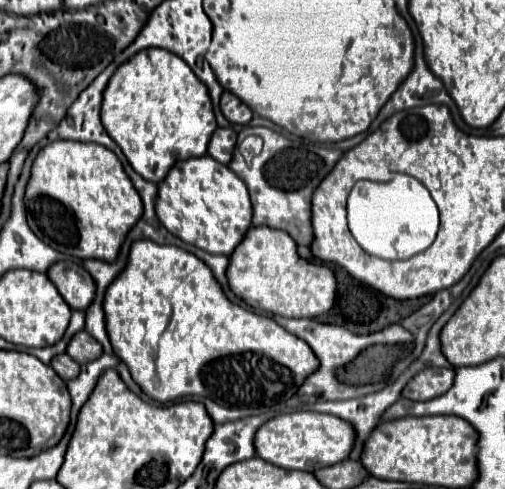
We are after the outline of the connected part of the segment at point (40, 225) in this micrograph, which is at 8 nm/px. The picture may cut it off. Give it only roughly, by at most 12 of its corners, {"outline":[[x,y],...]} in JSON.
{"outline":[[55,141],[27,183],[29,227],[117,259],[143,215],[103,145]]}

